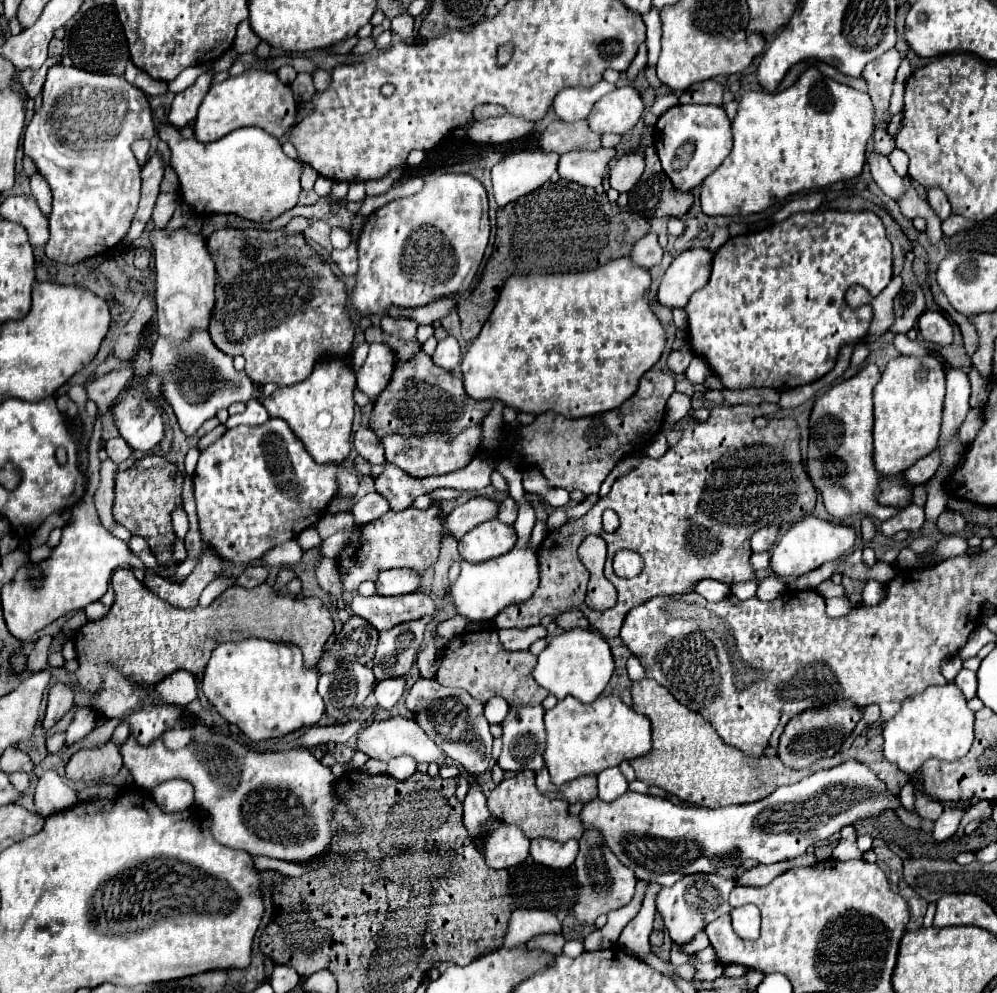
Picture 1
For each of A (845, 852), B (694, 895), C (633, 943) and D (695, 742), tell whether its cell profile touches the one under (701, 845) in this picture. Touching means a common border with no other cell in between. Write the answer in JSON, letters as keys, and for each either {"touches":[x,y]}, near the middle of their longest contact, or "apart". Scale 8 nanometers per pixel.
{"A":{"touches":[845,825]},"B":{"touches":[699,872]},"C":{"touches":[654,882]},"D":{"touches":[798,781]}}

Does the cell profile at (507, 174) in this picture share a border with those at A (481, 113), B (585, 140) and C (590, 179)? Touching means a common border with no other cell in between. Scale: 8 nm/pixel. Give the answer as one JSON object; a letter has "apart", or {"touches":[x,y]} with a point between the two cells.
{"A":"apart","B":{"touches":[549,151]},"C":{"touches":[557,163]}}

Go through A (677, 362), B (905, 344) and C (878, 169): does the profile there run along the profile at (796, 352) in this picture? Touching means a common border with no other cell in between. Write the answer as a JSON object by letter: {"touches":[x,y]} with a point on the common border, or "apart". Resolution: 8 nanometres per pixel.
{"A":{"touches":[690,349]},"B":"apart","C":"apart"}

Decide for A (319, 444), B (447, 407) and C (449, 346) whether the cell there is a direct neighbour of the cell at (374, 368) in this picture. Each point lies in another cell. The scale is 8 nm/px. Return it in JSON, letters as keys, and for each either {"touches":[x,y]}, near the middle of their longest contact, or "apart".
{"A":{"touches":[354,379]},"B":{"touches":[389,380]},"C":"apart"}

